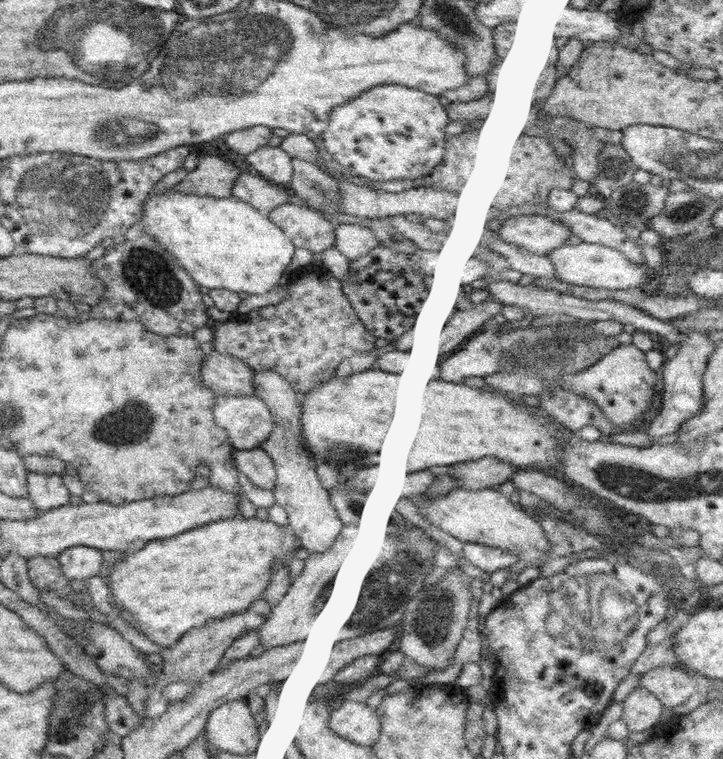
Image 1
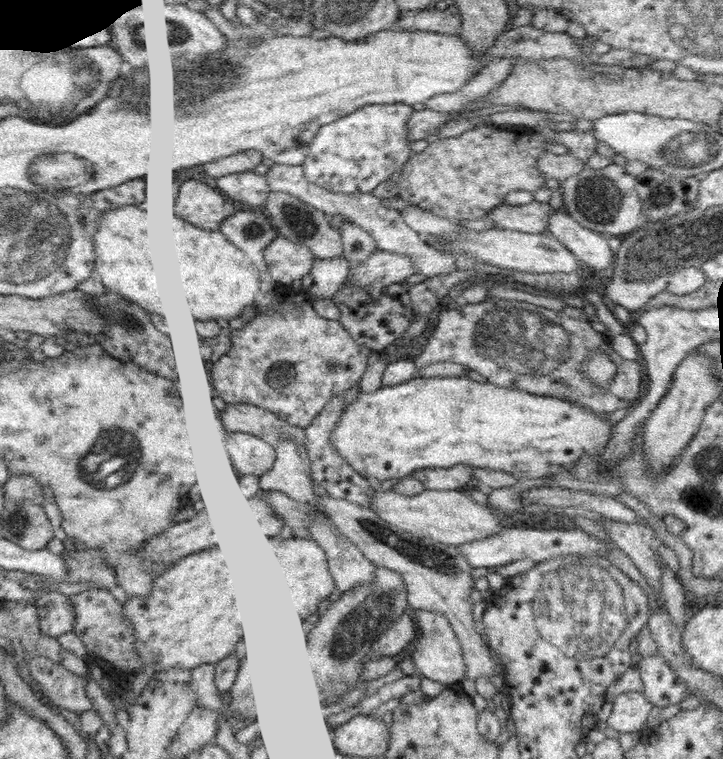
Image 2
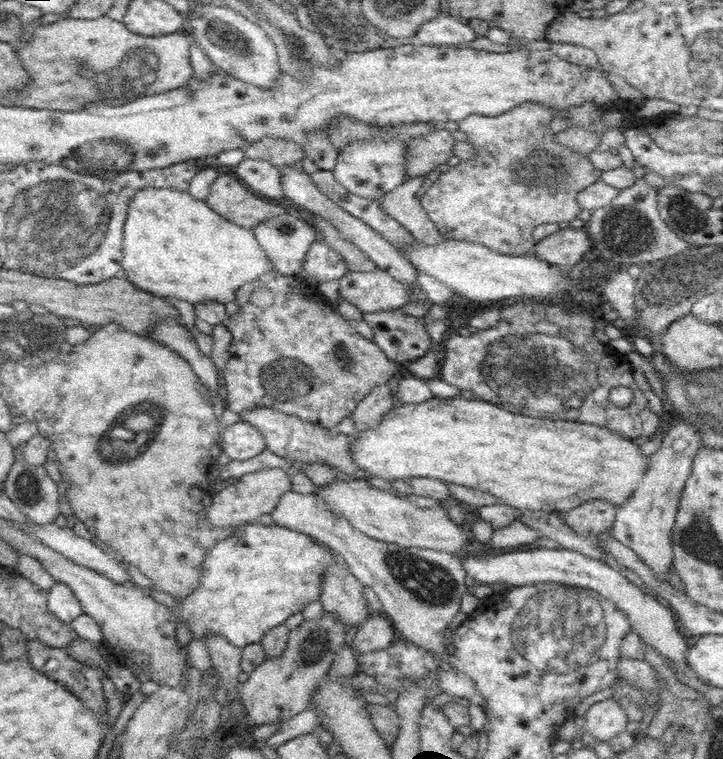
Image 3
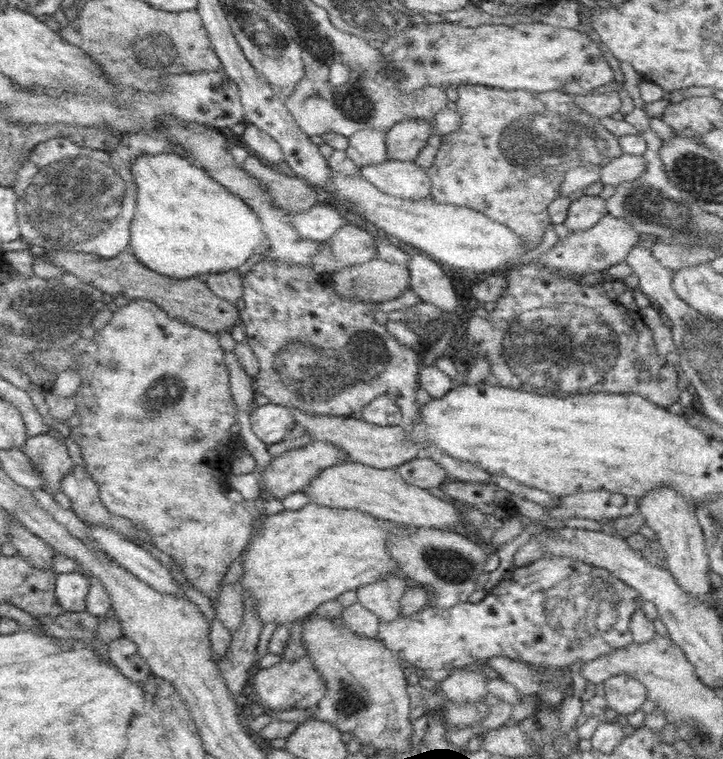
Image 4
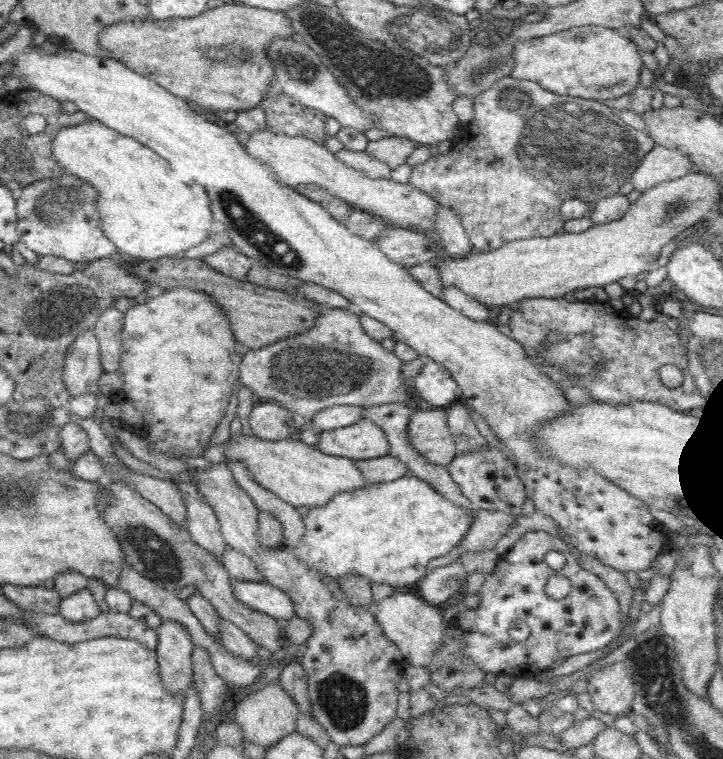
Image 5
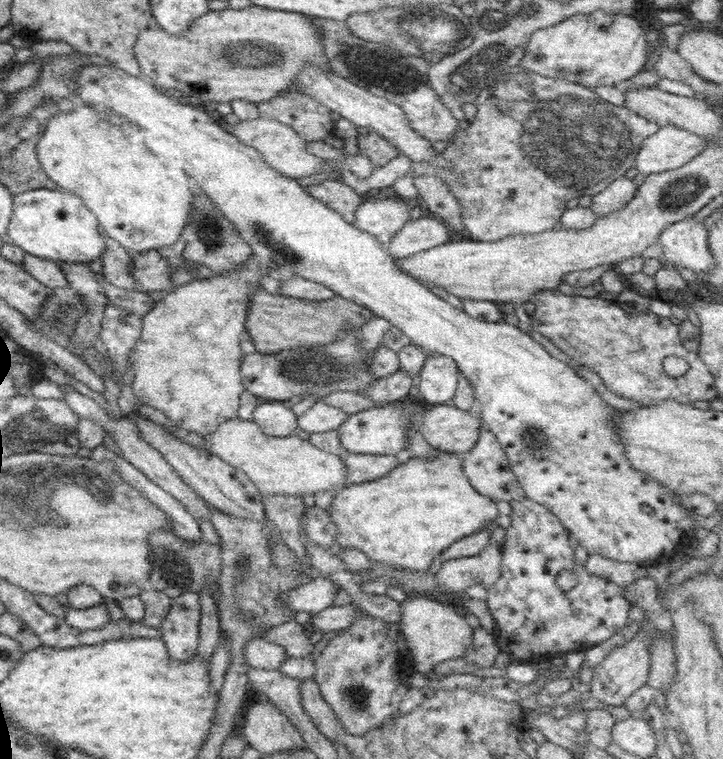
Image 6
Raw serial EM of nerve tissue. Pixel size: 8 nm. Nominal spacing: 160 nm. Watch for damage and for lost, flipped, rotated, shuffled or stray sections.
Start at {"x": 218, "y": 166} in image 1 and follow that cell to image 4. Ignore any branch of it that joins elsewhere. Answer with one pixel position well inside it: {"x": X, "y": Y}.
{"x": 289, "y": 193}

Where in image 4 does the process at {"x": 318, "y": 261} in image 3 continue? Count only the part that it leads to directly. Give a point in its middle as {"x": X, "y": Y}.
{"x": 352, "y": 246}

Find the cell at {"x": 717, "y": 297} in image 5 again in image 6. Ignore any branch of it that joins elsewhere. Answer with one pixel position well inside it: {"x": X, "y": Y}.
{"x": 686, "y": 244}

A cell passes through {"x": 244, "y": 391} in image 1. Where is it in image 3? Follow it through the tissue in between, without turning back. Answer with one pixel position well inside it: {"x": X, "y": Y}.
{"x": 288, "y": 437}

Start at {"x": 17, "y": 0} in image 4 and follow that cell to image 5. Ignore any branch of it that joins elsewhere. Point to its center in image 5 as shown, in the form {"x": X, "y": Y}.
{"x": 75, "y": 3}

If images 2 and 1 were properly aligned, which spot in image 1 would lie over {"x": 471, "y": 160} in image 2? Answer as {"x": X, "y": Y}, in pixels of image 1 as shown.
{"x": 524, "y": 170}

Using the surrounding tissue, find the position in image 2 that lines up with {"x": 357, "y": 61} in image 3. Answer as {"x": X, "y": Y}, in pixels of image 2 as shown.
{"x": 329, "y": 52}

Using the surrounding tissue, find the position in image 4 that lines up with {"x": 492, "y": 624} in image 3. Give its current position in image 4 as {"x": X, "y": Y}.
{"x": 512, "y": 598}

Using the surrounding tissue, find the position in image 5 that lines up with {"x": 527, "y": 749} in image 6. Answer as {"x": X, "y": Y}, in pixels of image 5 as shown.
{"x": 516, "y": 757}

